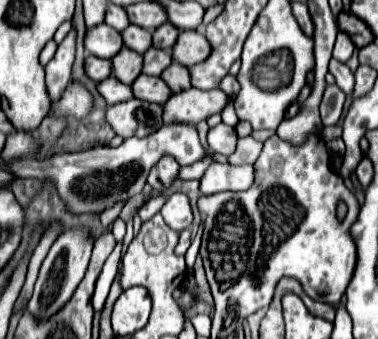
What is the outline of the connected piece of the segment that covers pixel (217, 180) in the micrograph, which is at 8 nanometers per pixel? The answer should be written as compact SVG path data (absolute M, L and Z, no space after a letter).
M212 163L200 179L202 195L214 195L222 191L246 191L254 185L254 165L230 165Z

